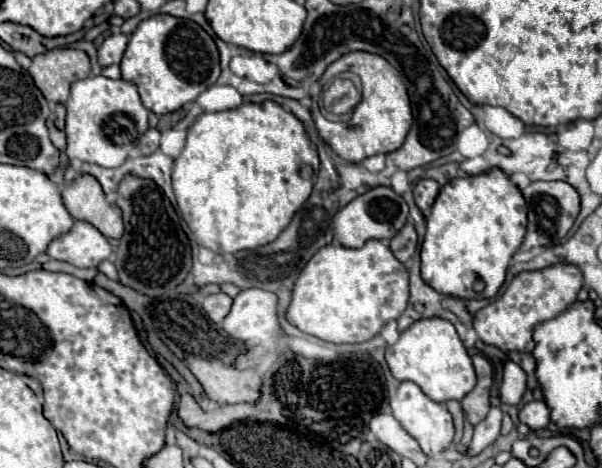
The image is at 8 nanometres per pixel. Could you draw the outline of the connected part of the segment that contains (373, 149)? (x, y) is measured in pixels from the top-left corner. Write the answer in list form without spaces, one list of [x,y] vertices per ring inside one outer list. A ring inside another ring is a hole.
[[[348,52],[340,60],[336,60],[328,66],[322,80],[334,78],[344,70],[352,70],[360,76],[368,74],[368,92],[364,92],[364,100],[368,100],[368,110],[354,110],[352,120],[348,124],[328,122],[316,110],[314,122],[316,122],[316,128],[318,128],[320,136],[324,138],[324,142],[330,146],[330,150],[334,154],[338,154],[346,162],[362,162],[368,156],[388,154],[388,152],[398,150],[410,130],[410,124],[412,124],[408,92],[399,76],[402,73],[396,70],[392,64],[388,64],[388,60],[384,60],[382,56],[370,54],[370,52]],[[340,126],[348,126],[348,128],[340,128]]]

